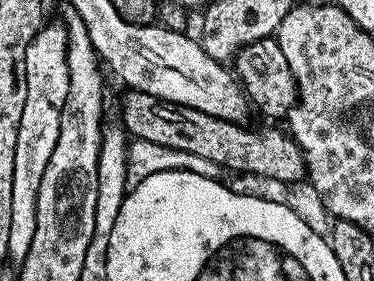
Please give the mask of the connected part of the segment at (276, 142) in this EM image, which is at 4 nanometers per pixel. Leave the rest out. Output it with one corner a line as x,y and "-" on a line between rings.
132,89
124,93
126,95
121,103
119,122
133,139
155,142
156,145
169,146
171,149
206,158
226,172
262,174
294,185
306,178
305,154
292,135
284,130
281,132
273,127
261,127
256,131
245,123
232,123
211,117
211,113
199,113
199,109
151,97
151,93

